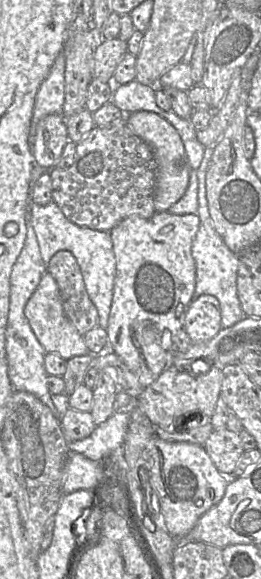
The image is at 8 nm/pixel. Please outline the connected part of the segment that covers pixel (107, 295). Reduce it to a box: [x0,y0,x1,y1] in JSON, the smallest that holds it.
[30,200,116,328]

